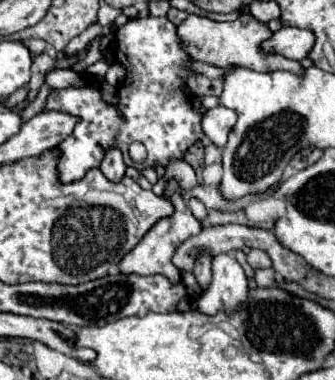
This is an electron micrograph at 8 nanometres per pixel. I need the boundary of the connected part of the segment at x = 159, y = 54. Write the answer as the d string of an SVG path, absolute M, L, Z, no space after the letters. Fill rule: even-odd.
M165 16L131 18L117 30L113 52L115 60L127 68L125 82L117 90L119 110L105 104L99 87L92 85L53 90L47 98L47 110L61 110L79 116L73 134L59 144L59 150L63 152L57 166L61 182L79 180L89 168L97 168L105 150L111 146L117 146L123 152L127 166L145 168L155 164L165 166L173 158L183 158L187 148L195 140L203 138L201 116L193 110L189 96L183 92L191 70L187 68L189 56L175 34L175 24L171 24ZM119 114L123 114L123 118ZM133 142L141 142L147 148L147 158L141 164L135 164L129 156L129 146Z

